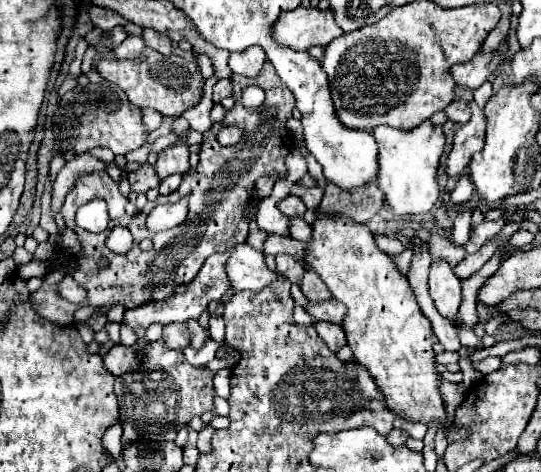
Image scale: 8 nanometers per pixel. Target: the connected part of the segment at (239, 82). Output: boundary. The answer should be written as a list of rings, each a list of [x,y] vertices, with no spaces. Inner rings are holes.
[[[267,61],[263,65],[263,69],[259,71],[257,77],[233,75],[231,79],[233,79],[235,107],[231,111],[227,111],[223,125],[213,125],[213,129],[209,129],[203,135],[203,145],[201,145],[201,153],[199,153],[201,161],[195,169],[187,171],[187,183],[183,181],[183,185],[189,185],[189,217],[187,217],[187,221],[191,221],[191,223],[183,223],[183,225],[175,227],[173,231],[151,233],[145,227],[145,217],[147,217],[145,211],[141,215],[133,215],[133,217],[125,213],[127,197],[121,195],[119,185],[113,183],[113,179],[107,175],[107,171],[81,173],[77,177],[73,189],[65,197],[61,215],[63,215],[67,227],[77,233],[77,237],[83,245],[83,255],[75,259],[73,269],[69,269],[69,271],[55,269],[49,275],[45,275],[43,285],[37,291],[37,313],[45,321],[59,325],[59,327],[69,327],[75,323],[73,313],[83,305],[93,305],[93,307],[101,309],[101,307],[111,307],[115,303],[121,303],[123,307],[133,309],[133,307],[139,307],[149,301],[167,299],[169,295],[173,295],[173,287],[193,281],[193,277],[199,273],[205,259],[210,255],[225,253],[237,243],[247,240],[249,225],[247,225],[247,217],[245,217],[243,209],[253,195],[255,181],[263,175],[273,175],[275,181],[287,177],[285,157],[291,151],[291,141],[289,141],[285,123],[287,123],[287,119],[291,119],[291,111],[295,107],[295,95],[275,75],[271,61]],[[251,85],[261,87],[267,95],[263,105],[257,107],[255,111],[247,111],[241,101],[243,89],[251,87]],[[221,127],[241,127],[245,131],[245,135],[241,137],[239,143],[235,143],[231,147],[223,147],[217,141],[217,133]],[[91,199],[103,199],[105,203],[109,203],[109,227],[103,233],[89,233],[75,225],[75,211],[81,205],[89,203]],[[115,225],[127,227],[131,231],[131,235],[135,237],[133,249],[123,257],[111,253],[105,247],[105,239]],[[145,237],[153,241],[151,251],[139,249],[139,243]],[[101,259],[107,259],[109,265],[101,265]],[[65,273],[71,273],[71,277],[79,283],[79,287],[83,287],[87,291],[87,299],[83,303],[71,303],[59,295],[57,287],[59,287],[59,281],[65,277]],[[119,293],[133,293],[133,295],[119,295]]]

